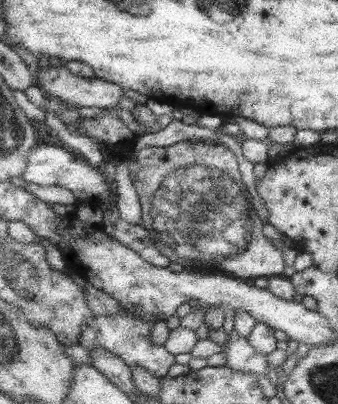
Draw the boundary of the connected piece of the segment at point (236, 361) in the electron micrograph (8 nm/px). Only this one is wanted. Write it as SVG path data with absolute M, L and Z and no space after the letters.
M237 331L230 332L228 341L223 345L227 367L253 375L267 374L267 355L257 352L245 337L240 337Z

